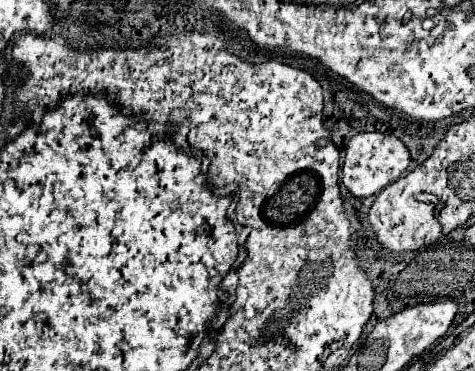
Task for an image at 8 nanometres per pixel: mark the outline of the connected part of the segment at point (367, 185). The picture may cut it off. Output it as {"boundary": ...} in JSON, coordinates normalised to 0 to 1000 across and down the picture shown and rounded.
{"boundary":[[[754,356],[733,383],[733,420],[724,420],[720,447],[720,491],[737,512],[737,523],[745,523],[749,534],[766,534],[834,491],[859,447],[863,447],[863,415],[834,367],[804,356]]]}

